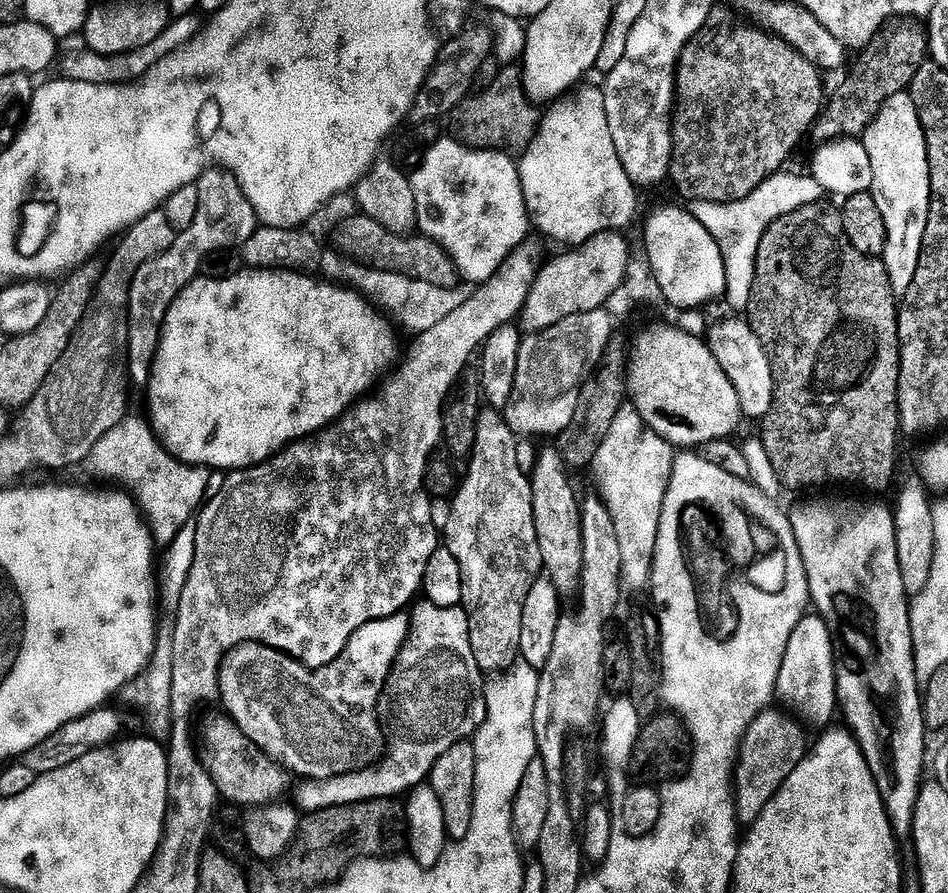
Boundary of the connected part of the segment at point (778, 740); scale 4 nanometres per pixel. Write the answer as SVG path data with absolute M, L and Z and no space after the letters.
M765 710L757 714L740 742L739 755L735 759L734 805L737 821L740 822L756 820L762 814L765 806L775 798L776 791L783 786L786 778L790 778L790 774L795 772L796 767L804 761L805 756L810 752L810 740L804 737L805 729L791 715L785 714L783 711L780 711L781 713L772 711Z

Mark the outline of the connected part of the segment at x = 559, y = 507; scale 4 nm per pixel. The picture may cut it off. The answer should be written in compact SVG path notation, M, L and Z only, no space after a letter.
M555 447L544 448L536 460L536 469L531 469L532 505L534 506L534 526L538 534L540 563L560 594L575 593L581 583L583 568L582 533L580 530L581 503L568 481L569 465Z

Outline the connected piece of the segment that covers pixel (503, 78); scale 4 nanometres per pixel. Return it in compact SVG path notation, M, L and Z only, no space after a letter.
M512 66L489 86L485 92L469 94L450 115L451 135L461 144L477 150L499 150L520 154L528 147L541 124L541 113L536 113L519 67Z

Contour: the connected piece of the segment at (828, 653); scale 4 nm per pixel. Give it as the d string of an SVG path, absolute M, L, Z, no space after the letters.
M805 614L798 626L794 626L794 634L790 634L790 642L786 642L782 670L778 670L776 696L785 704L783 707L809 729L827 729L827 724L838 716L836 657L832 654L832 635L820 615Z

